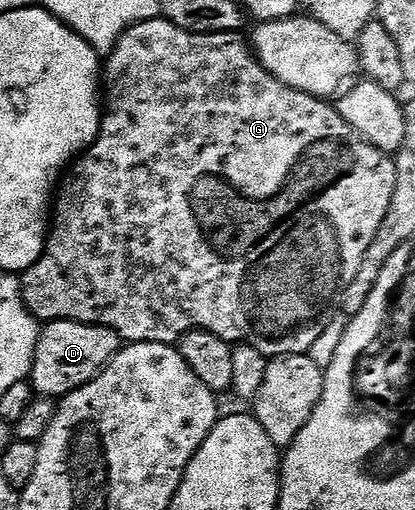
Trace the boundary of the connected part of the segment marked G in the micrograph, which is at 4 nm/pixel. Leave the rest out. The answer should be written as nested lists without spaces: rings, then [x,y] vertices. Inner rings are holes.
[[[159,18],[133,24],[116,42],[116,46],[104,60],[105,108],[98,137],[81,156],[77,157],[76,163],[65,173],[64,179],[57,189],[56,199],[52,204],[52,227],[46,238],[46,248],[40,254],[37,262],[20,276],[22,297],[26,303],[26,308],[34,315],[35,320],[39,322],[71,320],[81,324],[104,326],[113,330],[123,341],[132,344],[169,344],[174,346],[188,333],[199,331],[216,334],[220,338],[230,341],[231,345],[256,346],[256,350],[260,350],[260,354],[264,354],[267,358],[305,356],[309,353],[312,342],[316,342],[316,338],[320,338],[324,326],[330,321],[332,312],[330,307],[333,304],[335,307],[341,301],[342,291],[346,289],[348,282],[352,282],[352,278],[356,278],[356,270],[360,270],[360,262],[364,262],[364,254],[368,254],[368,246],[372,246],[372,238],[376,238],[376,230],[380,230],[380,222],[384,222],[384,214],[388,214],[388,206],[392,202],[392,194],[396,190],[395,157],[380,151],[379,148],[372,146],[364,138],[360,138],[360,134],[356,134],[356,130],[352,130],[352,126],[348,126],[348,122],[344,122],[344,118],[338,113],[337,107],[333,103],[317,96],[310,96],[307,92],[290,88],[272,74],[268,74],[268,70],[264,70],[264,66],[254,55],[251,41],[247,37],[245,40],[244,37],[242,32],[200,34],[199,32],[180,30],[180,26],[176,26],[164,18]]]

